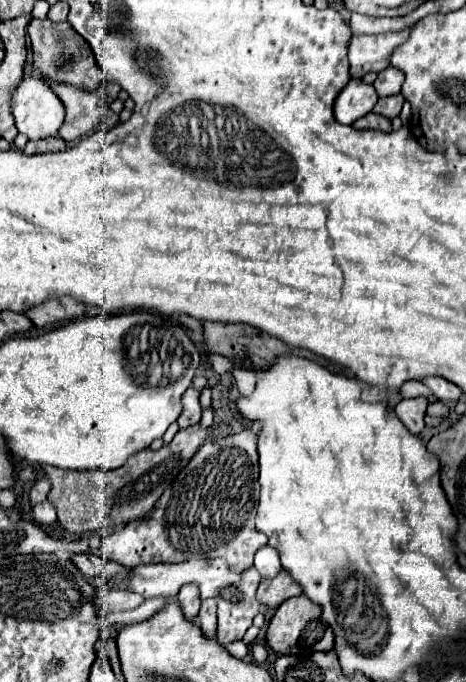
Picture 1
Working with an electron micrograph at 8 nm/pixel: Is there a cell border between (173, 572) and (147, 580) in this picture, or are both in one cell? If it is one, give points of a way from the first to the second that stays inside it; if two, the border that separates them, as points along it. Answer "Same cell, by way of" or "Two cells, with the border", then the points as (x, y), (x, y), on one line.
Same cell, by way of (149, 584)

